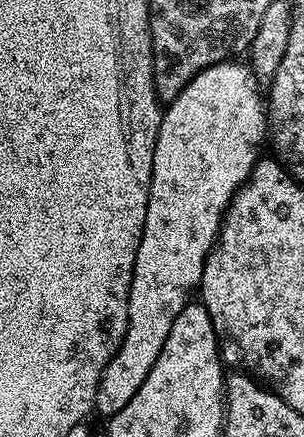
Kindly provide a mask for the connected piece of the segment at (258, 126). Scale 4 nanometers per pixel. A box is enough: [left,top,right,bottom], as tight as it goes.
[97,59,269,418]

